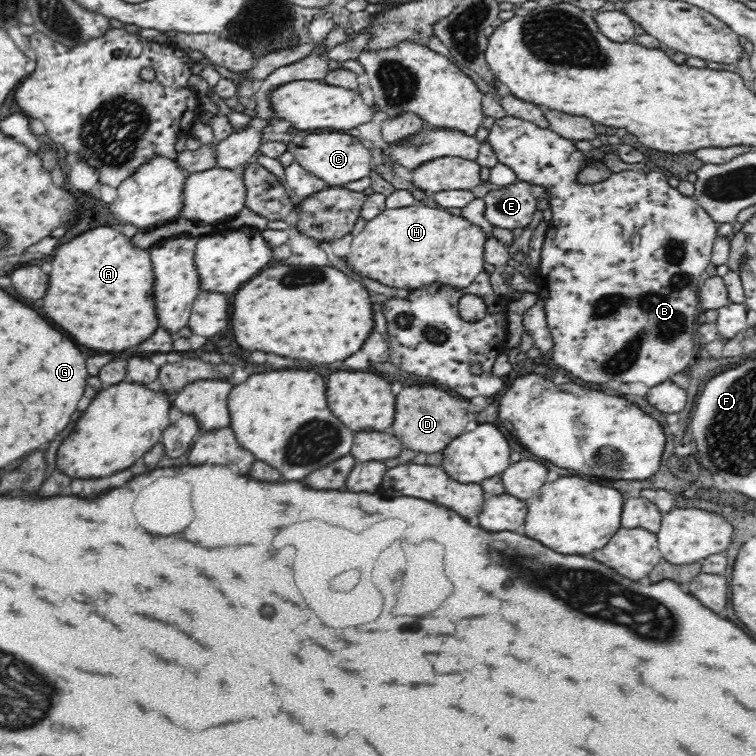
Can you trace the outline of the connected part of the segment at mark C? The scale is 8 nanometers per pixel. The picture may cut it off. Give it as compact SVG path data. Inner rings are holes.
M322 132L322 133L310 133L302 140L296 142L290 142L287 145L287 151L294 155L295 161L304 170L310 171L312 175L317 176L319 179L327 182L330 187L342 187L347 182L354 182L354 180L360 180L364 176L369 176L372 171L372 154L370 149L366 148L357 138L344 134L343 132Z

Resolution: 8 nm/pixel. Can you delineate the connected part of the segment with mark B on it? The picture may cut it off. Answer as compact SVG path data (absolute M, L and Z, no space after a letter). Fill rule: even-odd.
M504 116L501 119L491 120L491 129L487 141L490 143L499 162L512 168L518 179L530 183L542 185L548 191L548 202L552 211L552 219L546 232L545 241L541 248L541 264L538 272L533 276L536 284L538 299L544 299L544 311L548 329L554 339L551 358L555 364L568 370L572 376L580 378L588 384L606 384L610 380L616 382L642 382L648 387L670 381L678 372L690 369L697 359L696 349L699 347L695 342L698 330L697 315L701 311L698 308L698 290L702 283L702 273L711 263L714 240L717 237L718 224L691 196L684 196L677 188L670 186L669 177L659 171L648 173L642 170L622 170L618 174L612 173L601 183L582 184L576 181L578 173L590 164L585 159L584 153L575 147L572 140L562 138L553 130L543 129L532 122Z

